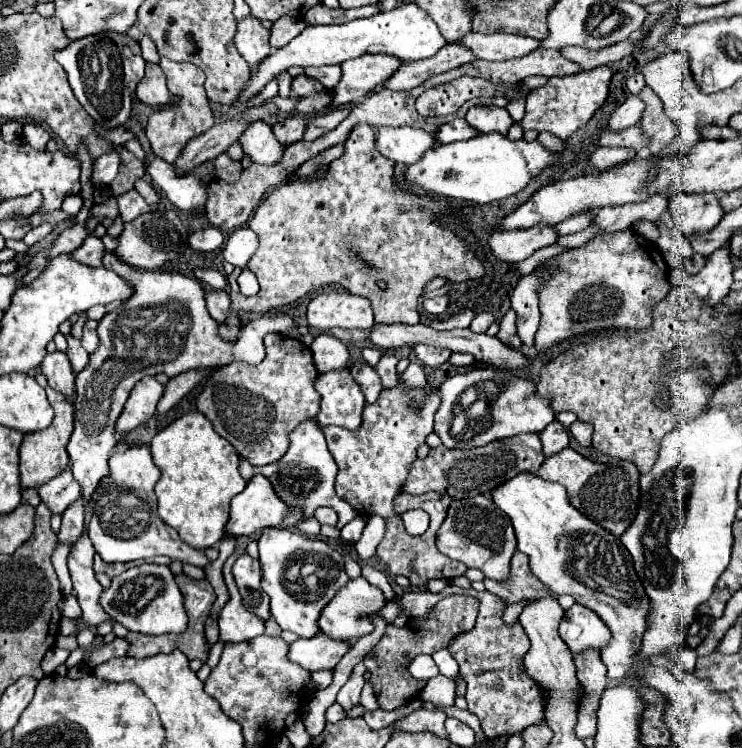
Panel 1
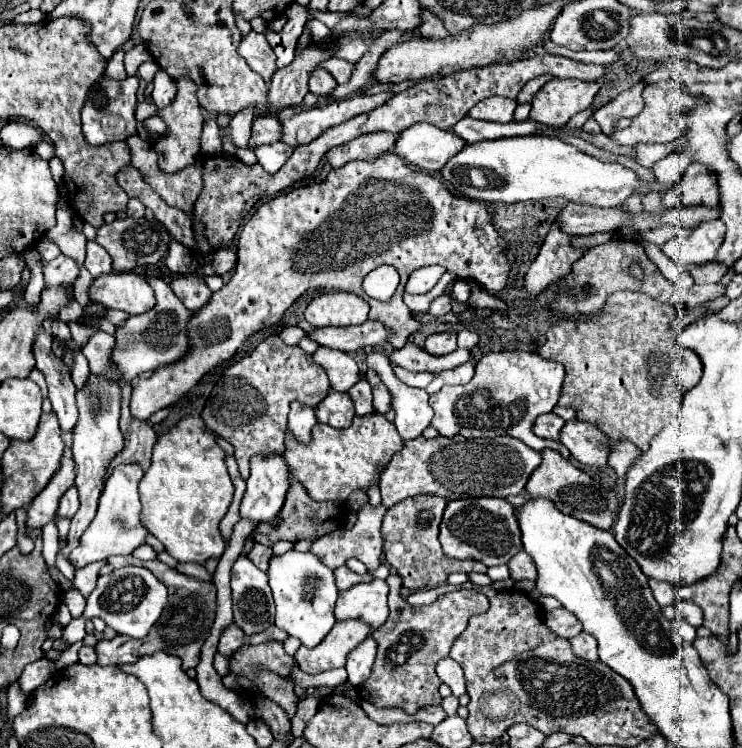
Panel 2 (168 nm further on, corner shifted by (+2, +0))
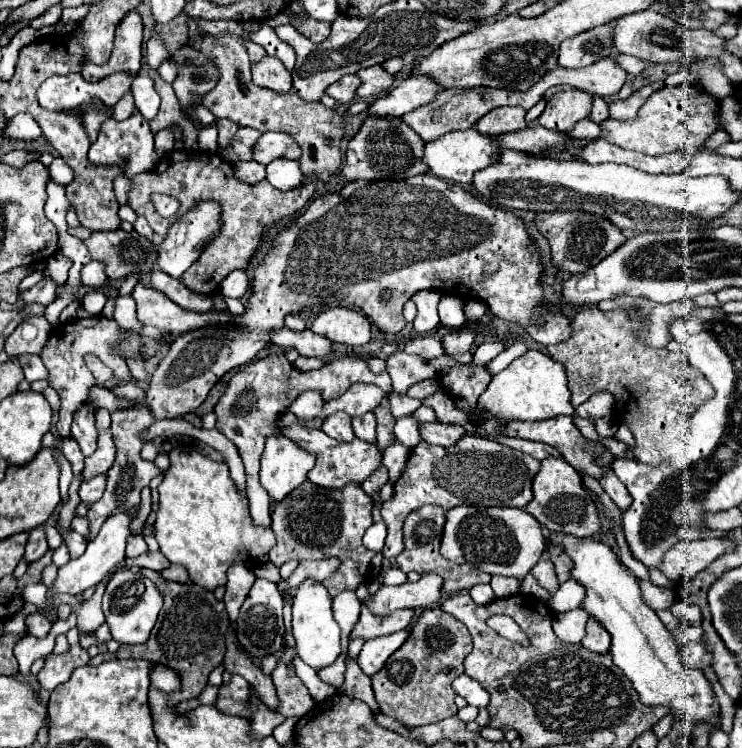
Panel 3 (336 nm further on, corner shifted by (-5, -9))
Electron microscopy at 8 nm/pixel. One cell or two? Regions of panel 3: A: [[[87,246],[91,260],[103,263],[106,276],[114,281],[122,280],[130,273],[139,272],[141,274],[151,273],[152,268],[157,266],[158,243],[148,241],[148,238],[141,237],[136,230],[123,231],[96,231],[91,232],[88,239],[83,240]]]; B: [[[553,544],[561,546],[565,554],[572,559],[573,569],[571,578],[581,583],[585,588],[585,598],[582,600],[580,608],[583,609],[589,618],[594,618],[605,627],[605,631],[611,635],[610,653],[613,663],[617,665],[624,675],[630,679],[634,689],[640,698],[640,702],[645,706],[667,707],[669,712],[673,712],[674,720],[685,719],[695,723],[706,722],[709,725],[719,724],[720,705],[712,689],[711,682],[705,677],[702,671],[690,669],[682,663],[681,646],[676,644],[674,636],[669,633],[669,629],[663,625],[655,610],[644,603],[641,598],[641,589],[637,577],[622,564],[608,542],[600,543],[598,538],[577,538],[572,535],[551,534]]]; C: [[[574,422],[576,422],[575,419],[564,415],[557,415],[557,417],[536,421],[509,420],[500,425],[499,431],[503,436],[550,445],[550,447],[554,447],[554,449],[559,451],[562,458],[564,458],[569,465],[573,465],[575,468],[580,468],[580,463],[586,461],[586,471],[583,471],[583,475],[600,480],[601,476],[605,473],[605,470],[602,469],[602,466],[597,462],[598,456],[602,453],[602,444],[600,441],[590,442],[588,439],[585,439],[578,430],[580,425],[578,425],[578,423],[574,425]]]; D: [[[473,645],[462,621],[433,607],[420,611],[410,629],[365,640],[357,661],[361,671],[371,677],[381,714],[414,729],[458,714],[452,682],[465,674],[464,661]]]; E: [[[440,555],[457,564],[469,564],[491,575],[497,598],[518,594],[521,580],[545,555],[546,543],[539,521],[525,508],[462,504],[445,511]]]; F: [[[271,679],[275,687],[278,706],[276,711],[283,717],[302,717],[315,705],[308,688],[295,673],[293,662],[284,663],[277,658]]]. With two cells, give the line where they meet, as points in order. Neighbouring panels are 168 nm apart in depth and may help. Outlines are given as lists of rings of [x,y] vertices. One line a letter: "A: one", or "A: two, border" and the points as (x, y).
A: one
B: one
C: one
D: two, border (410, 629), (406, 640), (371, 678)
E: two, border (491, 575), (514, 576), (520, 580)
F: one

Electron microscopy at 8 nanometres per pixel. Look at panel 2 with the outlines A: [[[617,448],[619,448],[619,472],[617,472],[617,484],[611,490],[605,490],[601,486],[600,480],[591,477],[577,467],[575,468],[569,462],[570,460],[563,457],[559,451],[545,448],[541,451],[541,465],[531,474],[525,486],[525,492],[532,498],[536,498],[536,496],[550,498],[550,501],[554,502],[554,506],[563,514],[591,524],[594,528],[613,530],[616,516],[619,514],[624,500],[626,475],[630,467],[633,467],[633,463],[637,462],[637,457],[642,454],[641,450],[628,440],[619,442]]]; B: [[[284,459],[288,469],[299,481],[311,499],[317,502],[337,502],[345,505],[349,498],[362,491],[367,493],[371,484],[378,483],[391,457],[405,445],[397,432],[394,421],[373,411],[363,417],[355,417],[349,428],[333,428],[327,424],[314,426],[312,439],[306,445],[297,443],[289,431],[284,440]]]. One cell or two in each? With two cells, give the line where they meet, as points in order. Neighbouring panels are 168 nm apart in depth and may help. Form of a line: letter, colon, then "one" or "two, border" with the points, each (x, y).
A: one
B: one

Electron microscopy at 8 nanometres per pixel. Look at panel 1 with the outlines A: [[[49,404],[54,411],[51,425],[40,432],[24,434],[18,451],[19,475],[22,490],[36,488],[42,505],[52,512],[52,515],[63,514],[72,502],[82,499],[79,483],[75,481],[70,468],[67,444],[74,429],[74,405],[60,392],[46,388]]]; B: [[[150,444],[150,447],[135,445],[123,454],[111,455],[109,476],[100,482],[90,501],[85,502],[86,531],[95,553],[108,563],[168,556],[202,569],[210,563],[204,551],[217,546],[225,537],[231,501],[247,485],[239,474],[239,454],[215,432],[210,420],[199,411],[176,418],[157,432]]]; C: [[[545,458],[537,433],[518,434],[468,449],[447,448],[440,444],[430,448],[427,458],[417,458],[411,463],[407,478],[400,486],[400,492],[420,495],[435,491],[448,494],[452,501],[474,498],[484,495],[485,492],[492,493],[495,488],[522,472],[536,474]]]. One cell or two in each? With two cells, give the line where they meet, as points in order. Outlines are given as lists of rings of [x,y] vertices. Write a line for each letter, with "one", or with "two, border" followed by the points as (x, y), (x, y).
A: two, border (69, 467), (63, 469), (36, 488)
B: two, border (150, 447), (152, 461), (159, 472), (153, 486), (159, 517), (183, 542), (203, 551)
C: one

